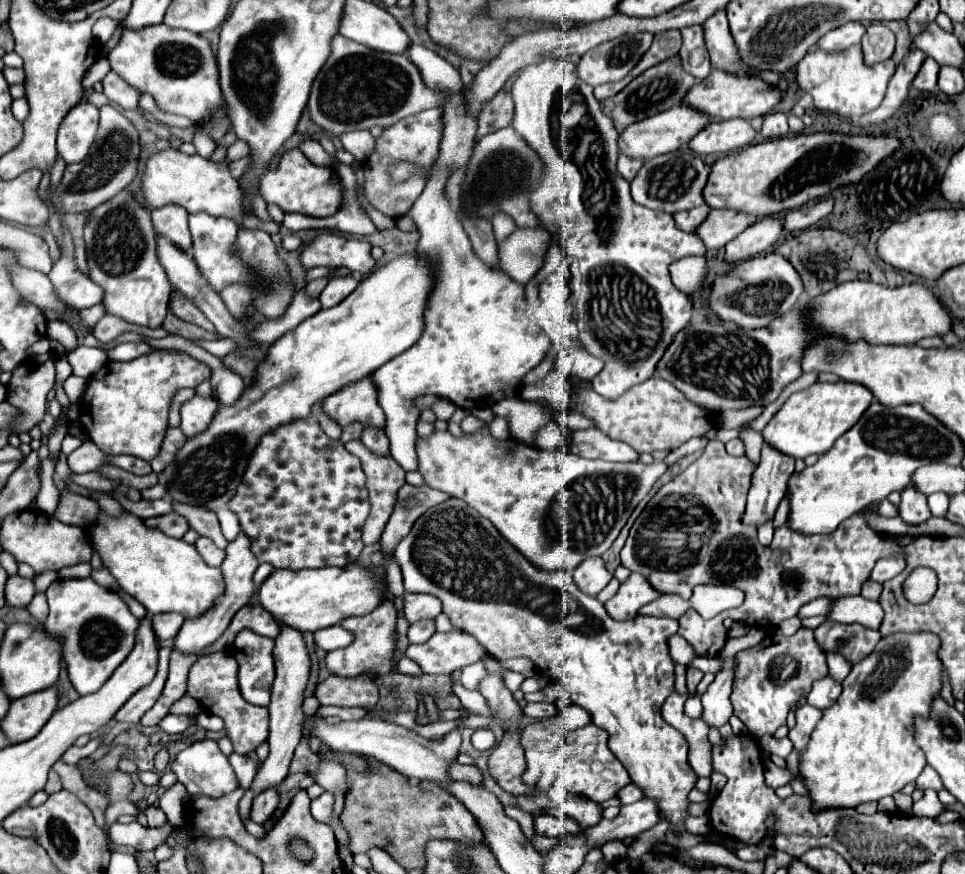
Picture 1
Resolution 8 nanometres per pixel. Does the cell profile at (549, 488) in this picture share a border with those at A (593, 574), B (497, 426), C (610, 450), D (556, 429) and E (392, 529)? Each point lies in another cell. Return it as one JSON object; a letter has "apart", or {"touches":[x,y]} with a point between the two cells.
{"A":{"touches":[584,560]},"B":{"touches":[493,436]},"C":{"touches":[601,458]},"D":{"touches":[550,450]},"E":{"touches":[438,489]}}

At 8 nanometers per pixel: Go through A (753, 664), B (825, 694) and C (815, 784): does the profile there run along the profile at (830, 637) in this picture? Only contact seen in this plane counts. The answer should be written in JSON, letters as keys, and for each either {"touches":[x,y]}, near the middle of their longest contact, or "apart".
{"A":{"touches":[818,644]},"B":"apart","C":{"touches":[868,653]}}

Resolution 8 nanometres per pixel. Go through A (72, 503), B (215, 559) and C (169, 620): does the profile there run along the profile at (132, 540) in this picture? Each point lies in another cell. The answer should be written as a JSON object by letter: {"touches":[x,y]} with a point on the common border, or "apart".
{"A":{"touches":[95,520]},"B":{"touches":[203,558]},"C":{"touches":[170,612]}}

